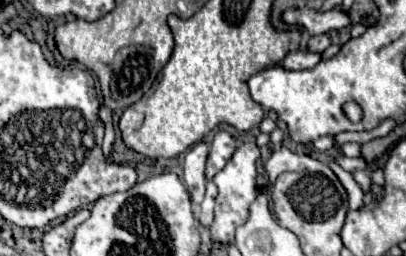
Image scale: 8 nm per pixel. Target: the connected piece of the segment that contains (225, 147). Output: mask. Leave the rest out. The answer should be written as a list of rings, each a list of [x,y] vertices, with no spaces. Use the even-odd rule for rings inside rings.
[[[218,131],[210,145],[210,155],[208,155],[208,163],[206,163],[208,181],[212,181],[214,175],[226,167],[228,159],[234,155],[234,151],[236,151],[236,139],[226,131]]]

